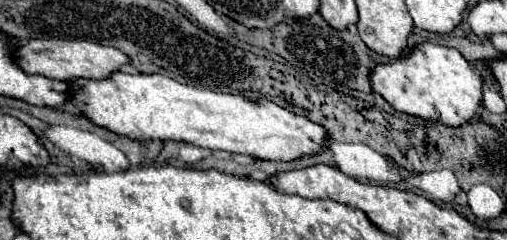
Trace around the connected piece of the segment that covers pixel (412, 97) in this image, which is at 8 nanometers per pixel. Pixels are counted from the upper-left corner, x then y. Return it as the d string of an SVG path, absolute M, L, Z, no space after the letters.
M423 42L409 56L389 64L379 64L371 74L373 92L381 94L395 110L433 120L445 126L461 126L469 122L481 108L483 78L461 56L459 50Z

